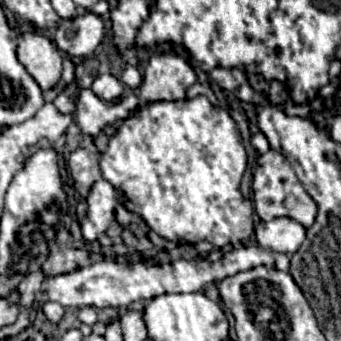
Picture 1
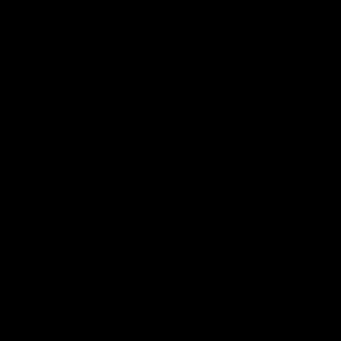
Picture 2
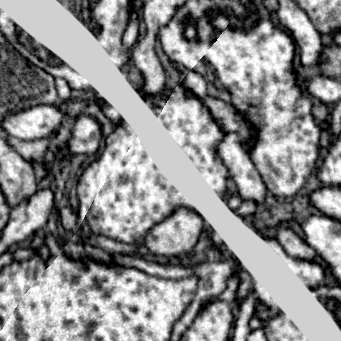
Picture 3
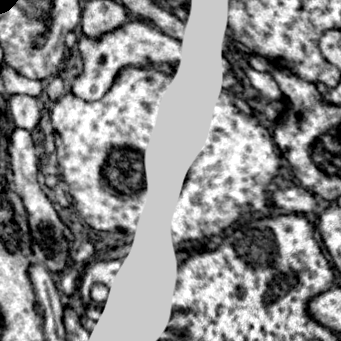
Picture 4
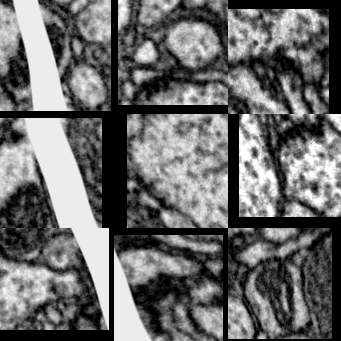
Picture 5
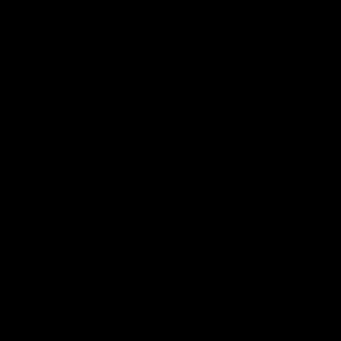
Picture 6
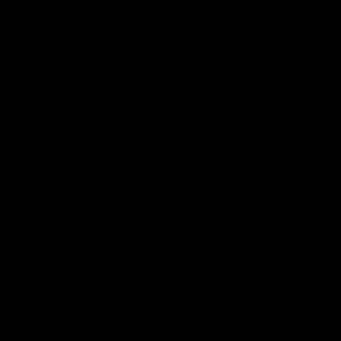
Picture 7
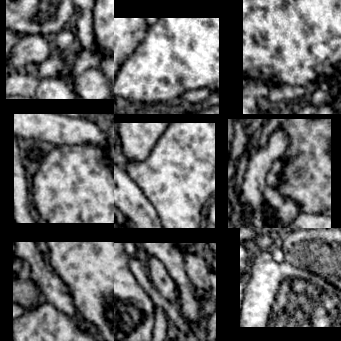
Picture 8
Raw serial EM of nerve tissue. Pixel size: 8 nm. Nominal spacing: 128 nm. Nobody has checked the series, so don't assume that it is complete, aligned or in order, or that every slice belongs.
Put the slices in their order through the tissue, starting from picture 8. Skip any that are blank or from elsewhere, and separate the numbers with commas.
8, 3, 1, 5, 4

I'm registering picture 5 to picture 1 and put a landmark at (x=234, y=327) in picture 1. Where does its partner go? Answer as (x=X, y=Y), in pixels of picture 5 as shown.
(x=245, y=318)

